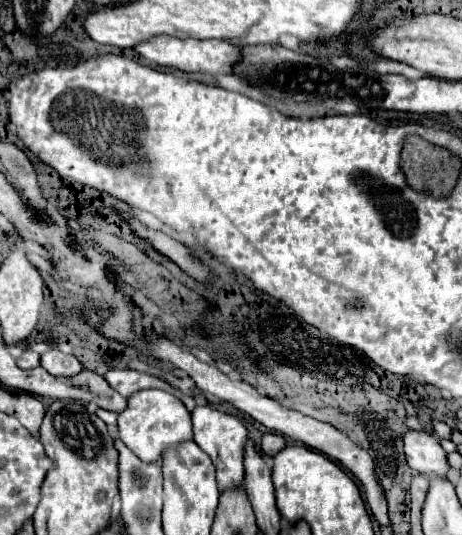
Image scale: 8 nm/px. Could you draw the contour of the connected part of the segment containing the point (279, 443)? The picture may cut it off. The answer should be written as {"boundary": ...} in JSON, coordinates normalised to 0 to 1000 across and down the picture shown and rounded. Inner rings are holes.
{"boundary":[[[574,809],[565,817],[565,843],[582,854],[591,854],[600,843],[608,843],[617,836],[617,821],[600,809]]]}

